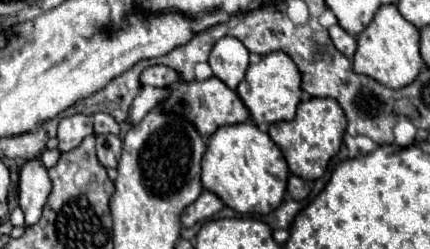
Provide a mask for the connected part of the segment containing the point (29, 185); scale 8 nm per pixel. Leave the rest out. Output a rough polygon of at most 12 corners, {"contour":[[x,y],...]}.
{"contour":[[39,160],[19,172],[25,228],[39,222],[51,180]]}

